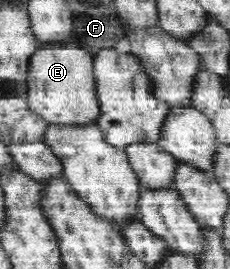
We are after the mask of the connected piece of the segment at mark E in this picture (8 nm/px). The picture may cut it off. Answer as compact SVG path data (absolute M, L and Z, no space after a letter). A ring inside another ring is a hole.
M57 45L40 48L31 59L29 67L27 100L31 111L38 113L48 125L57 127L80 127L99 124L101 108L97 97L96 77L93 69L94 54L79 49L77 45Z

